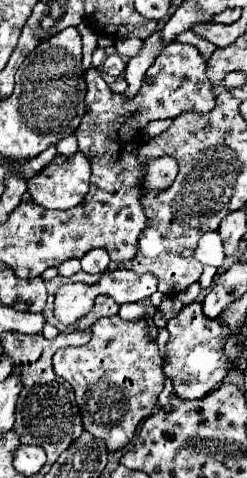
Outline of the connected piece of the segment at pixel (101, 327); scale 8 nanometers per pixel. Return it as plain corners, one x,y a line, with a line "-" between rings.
118,316
100,318
92,326
92,340
80,348
60,348
54,354
54,372
64,378
76,392
76,404
82,414
82,426
96,440
102,440
108,452
122,450
136,432
140,420
148,418
154,412
158,394
164,388
164,372
162,358
158,354
156,342
148,342
148,326
146,320
122,322

